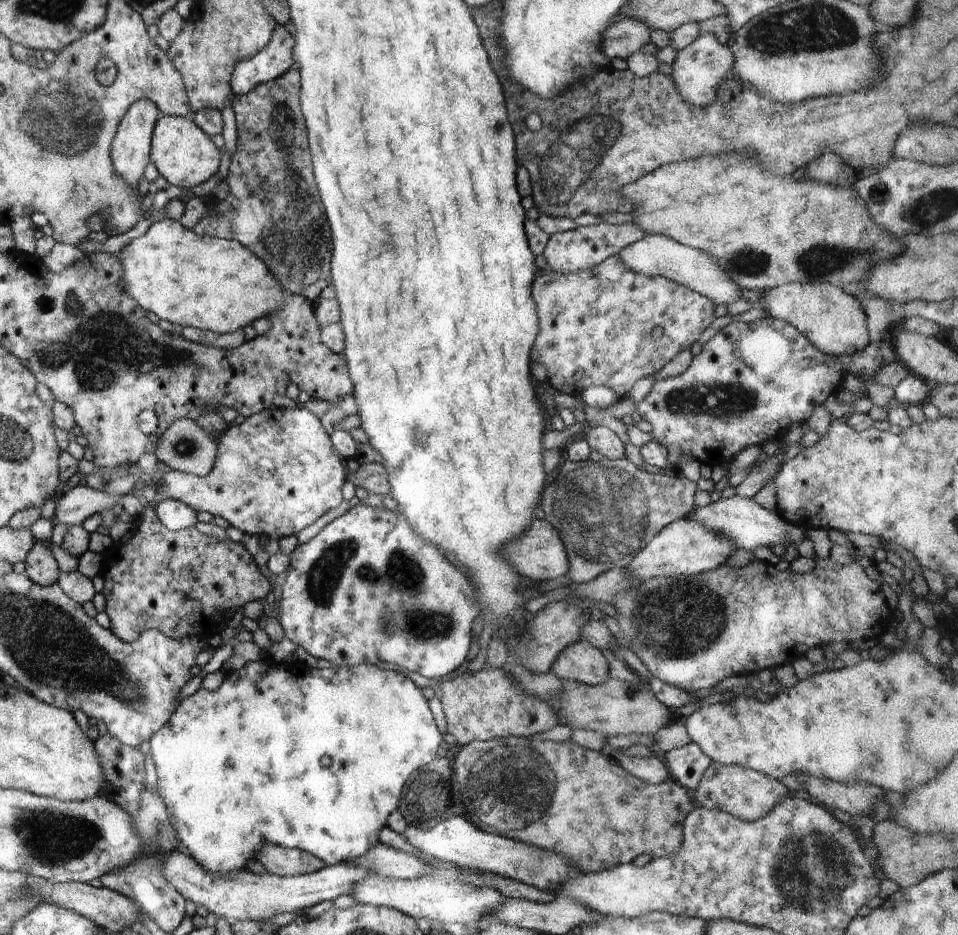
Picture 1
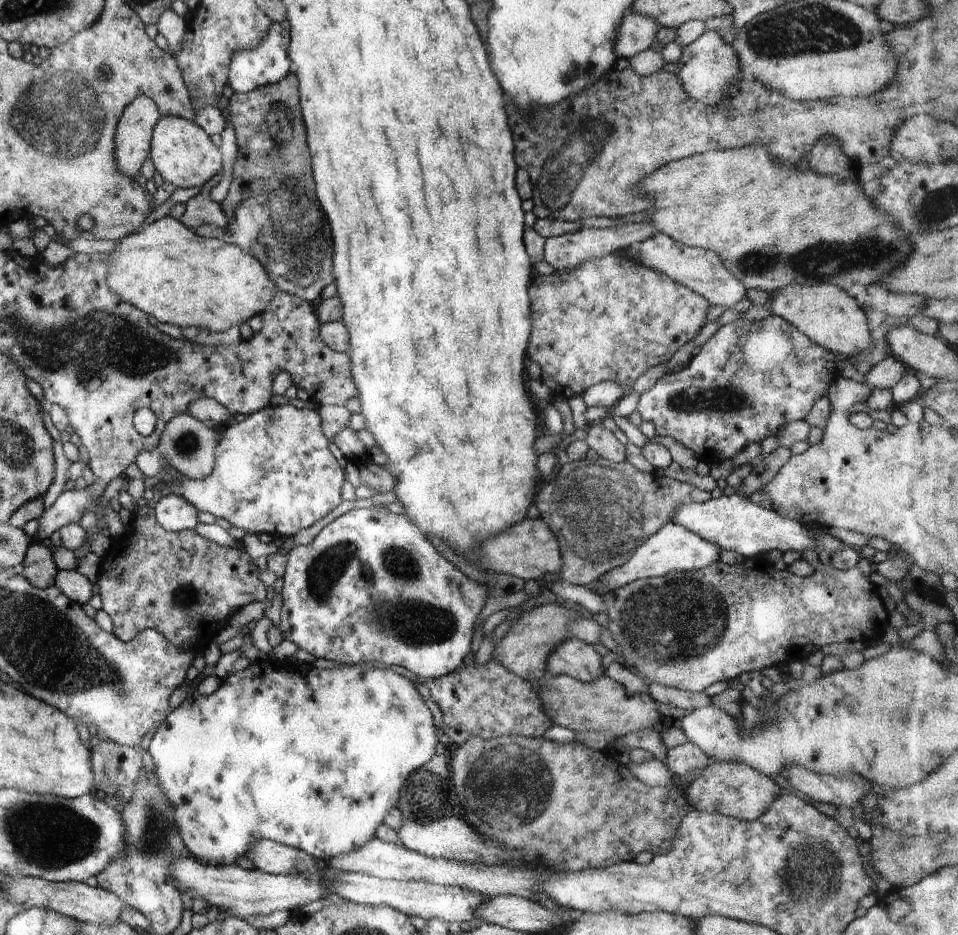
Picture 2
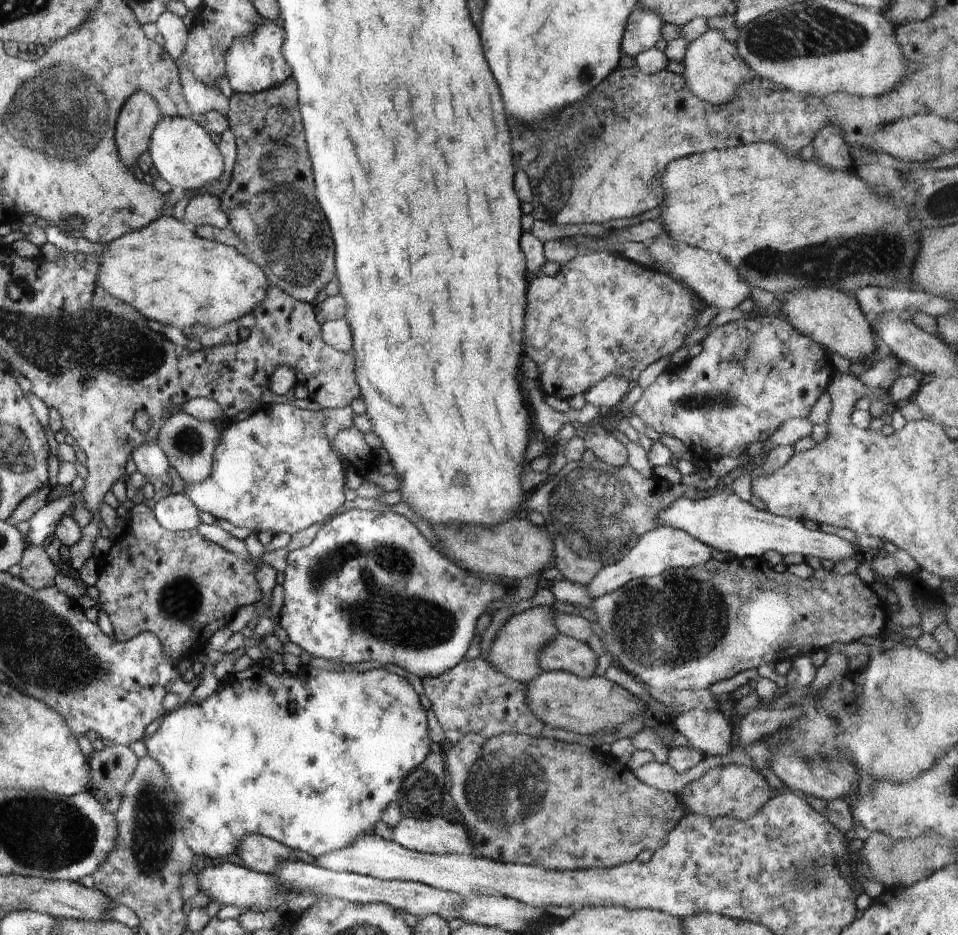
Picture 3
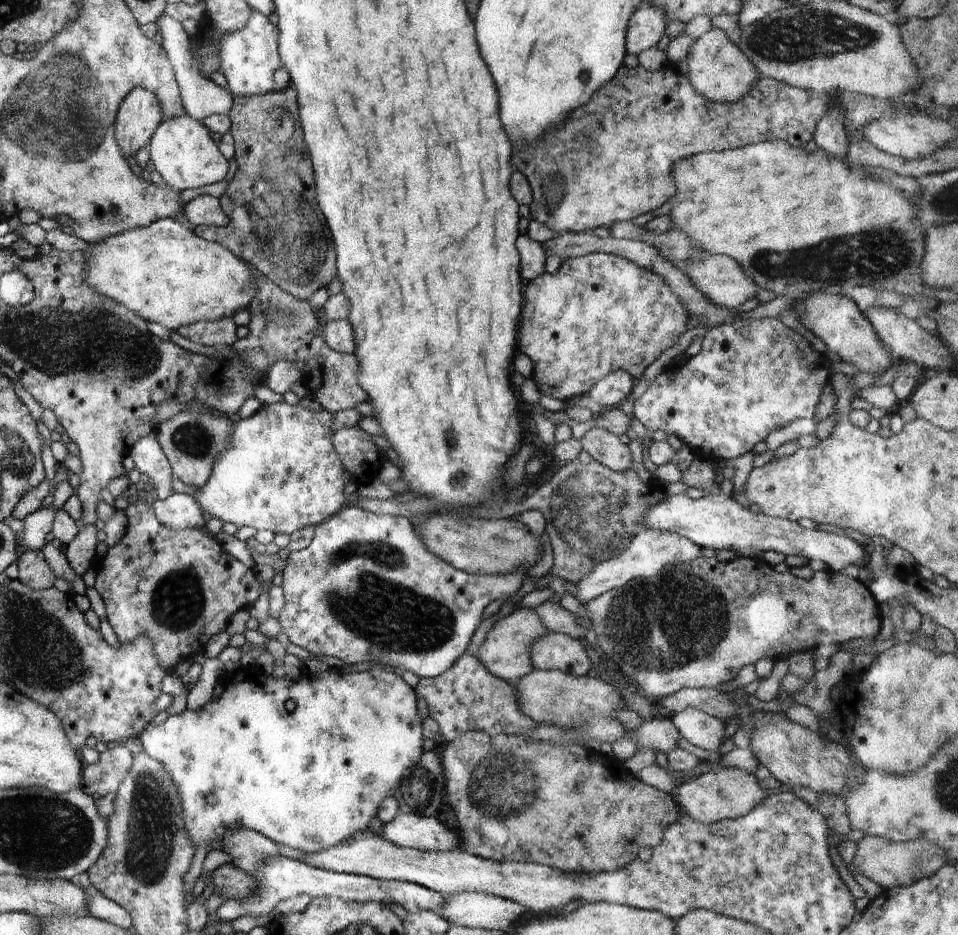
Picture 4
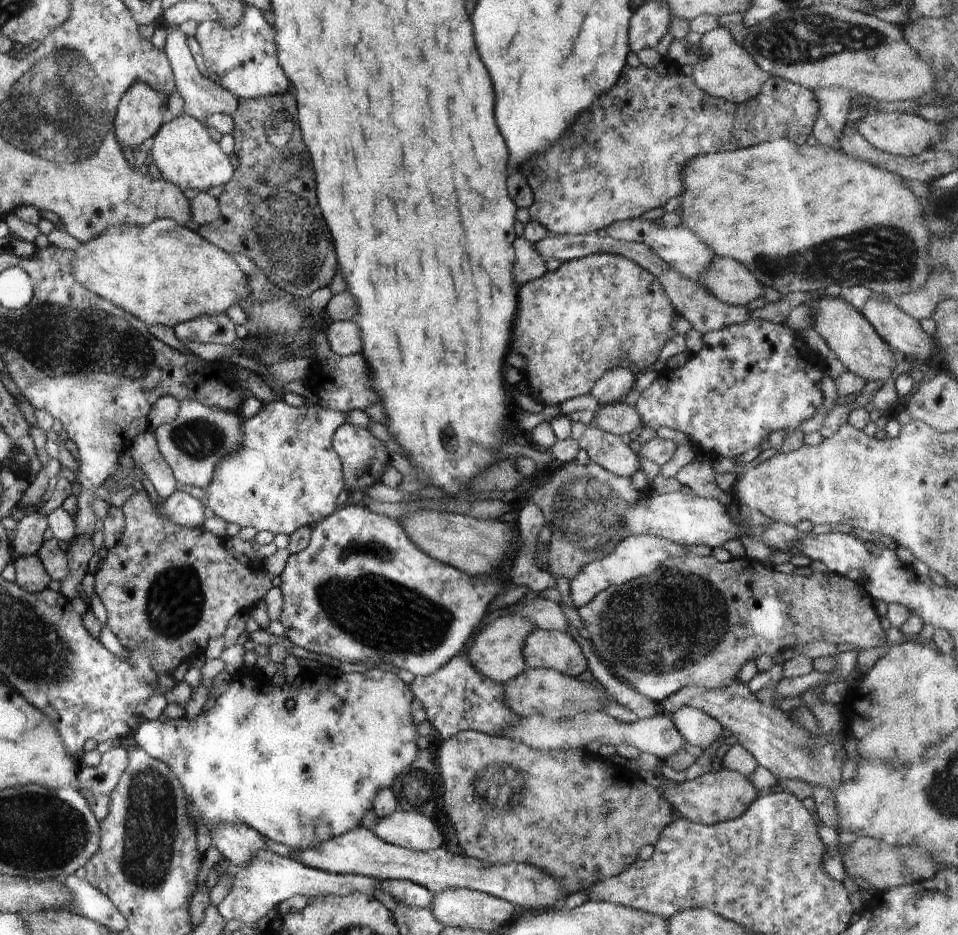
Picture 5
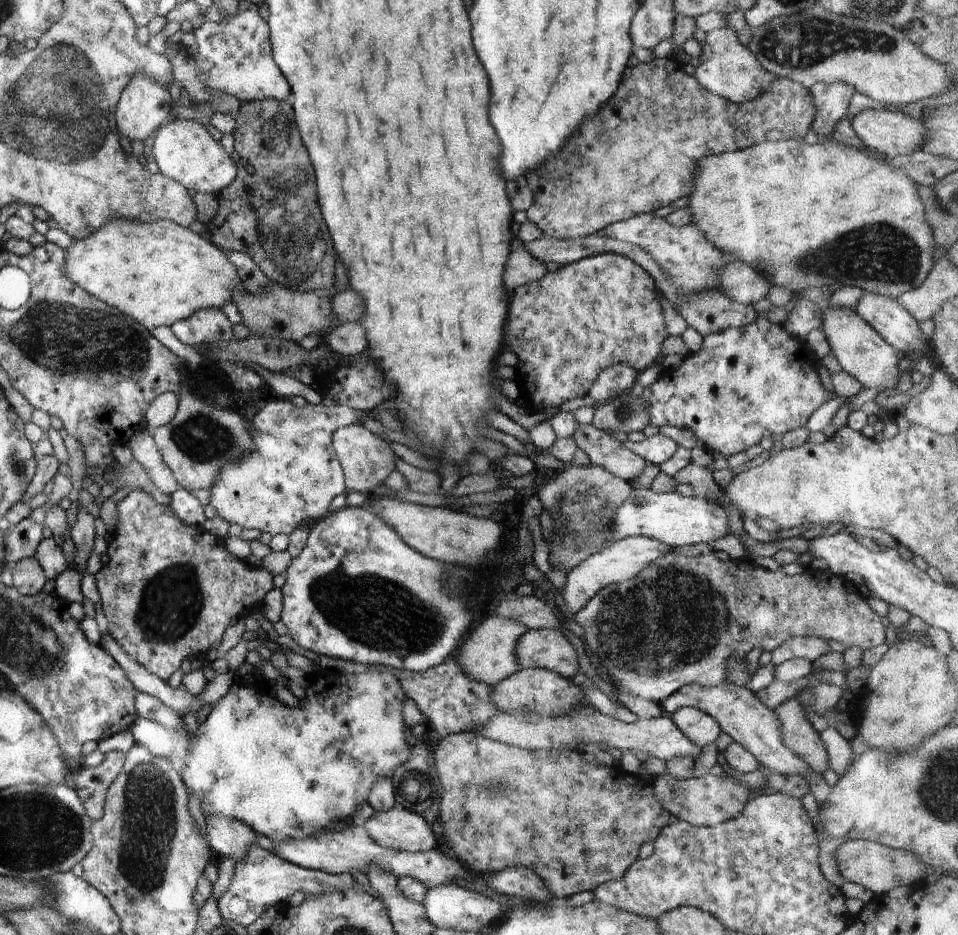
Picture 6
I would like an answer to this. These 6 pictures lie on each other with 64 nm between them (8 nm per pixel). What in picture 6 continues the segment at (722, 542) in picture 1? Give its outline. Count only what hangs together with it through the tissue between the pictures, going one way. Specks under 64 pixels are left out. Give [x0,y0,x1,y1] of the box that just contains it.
[562,536,674,614]

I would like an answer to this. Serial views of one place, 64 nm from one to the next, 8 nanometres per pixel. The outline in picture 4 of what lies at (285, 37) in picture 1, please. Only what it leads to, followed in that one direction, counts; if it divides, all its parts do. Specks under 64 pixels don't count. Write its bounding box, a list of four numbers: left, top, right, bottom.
[218,9,290,96]

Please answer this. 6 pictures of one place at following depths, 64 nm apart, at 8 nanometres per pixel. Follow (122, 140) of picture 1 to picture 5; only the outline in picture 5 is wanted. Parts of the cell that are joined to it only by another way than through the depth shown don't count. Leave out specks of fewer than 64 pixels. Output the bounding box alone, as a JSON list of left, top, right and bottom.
[116,82,169,150]

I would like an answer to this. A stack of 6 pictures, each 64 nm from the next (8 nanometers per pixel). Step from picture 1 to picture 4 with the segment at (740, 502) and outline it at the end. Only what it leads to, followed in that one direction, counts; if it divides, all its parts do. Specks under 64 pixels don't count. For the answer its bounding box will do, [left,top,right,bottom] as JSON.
[642,491,868,572]

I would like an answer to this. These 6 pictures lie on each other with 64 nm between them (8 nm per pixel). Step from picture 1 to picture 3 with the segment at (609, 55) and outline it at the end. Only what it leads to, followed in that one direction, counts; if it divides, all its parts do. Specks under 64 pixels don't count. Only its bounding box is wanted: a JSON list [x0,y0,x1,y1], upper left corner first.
[622,4,662,58]

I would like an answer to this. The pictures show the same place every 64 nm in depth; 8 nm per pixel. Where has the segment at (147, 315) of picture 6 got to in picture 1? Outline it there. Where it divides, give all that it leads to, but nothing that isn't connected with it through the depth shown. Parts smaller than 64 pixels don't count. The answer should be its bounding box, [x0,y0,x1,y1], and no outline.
[118,218,287,334]

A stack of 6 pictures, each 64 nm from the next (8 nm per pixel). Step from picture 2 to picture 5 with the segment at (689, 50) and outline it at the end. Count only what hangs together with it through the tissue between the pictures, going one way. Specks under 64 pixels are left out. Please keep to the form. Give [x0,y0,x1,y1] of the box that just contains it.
[691,27,769,104]

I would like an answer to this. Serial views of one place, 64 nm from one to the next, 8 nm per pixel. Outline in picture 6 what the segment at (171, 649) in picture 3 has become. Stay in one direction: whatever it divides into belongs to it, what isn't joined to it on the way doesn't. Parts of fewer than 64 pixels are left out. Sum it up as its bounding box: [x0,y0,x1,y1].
[95,489,275,682]

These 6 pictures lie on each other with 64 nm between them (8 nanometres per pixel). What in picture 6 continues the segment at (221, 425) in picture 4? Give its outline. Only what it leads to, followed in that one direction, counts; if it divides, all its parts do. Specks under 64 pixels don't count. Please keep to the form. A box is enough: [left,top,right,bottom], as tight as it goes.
[153,385,256,492]

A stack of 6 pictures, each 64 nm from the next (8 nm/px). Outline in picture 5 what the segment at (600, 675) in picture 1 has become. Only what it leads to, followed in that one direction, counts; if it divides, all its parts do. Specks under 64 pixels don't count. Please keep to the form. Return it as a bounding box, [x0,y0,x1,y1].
[524,627,588,677]

